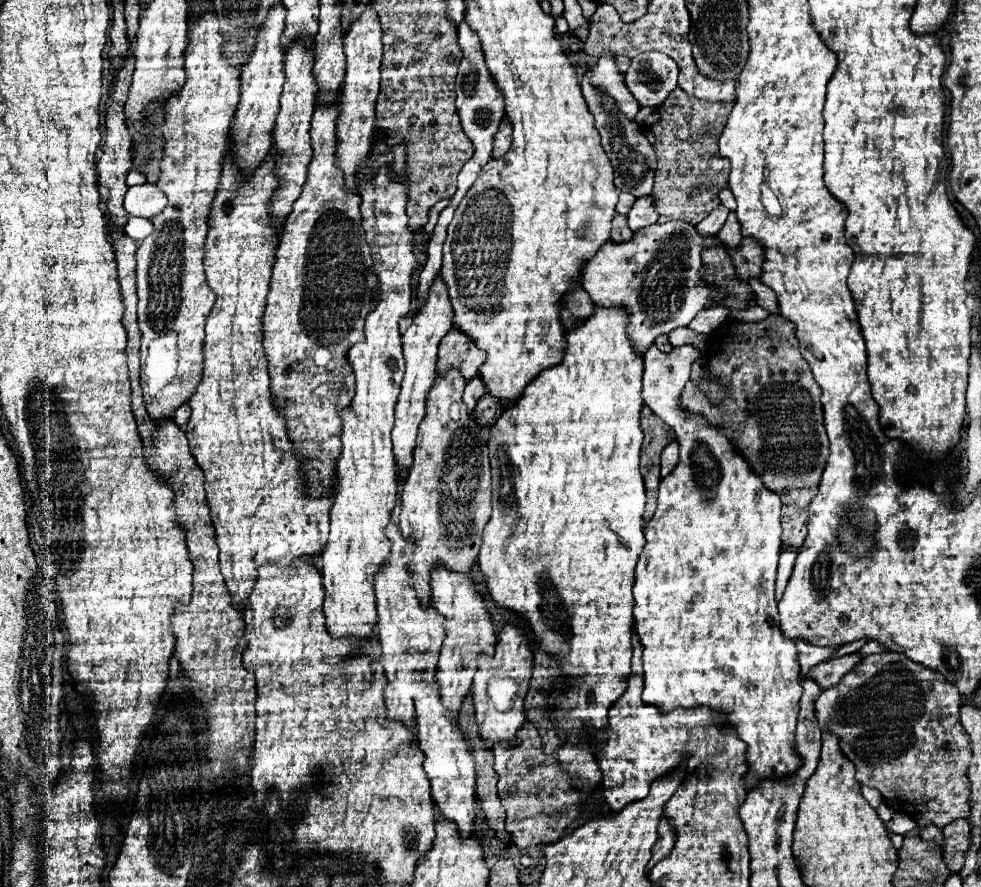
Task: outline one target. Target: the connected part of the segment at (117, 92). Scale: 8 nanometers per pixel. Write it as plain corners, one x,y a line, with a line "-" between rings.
128,56
124,68
118,72
116,76
116,84
112,88
112,94
110,94
110,104
108,104
108,112
106,112
106,130
108,130
108,138
106,138
106,144
104,144
104,150
102,150
102,156
98,160
98,174
100,174
100,184
108,188
108,216
110,216
110,222
116,224
116,228
124,228
130,214
124,210
124,194
128,190
126,186
126,174
130,172
132,168
132,152
130,152
130,136
128,136
128,128
126,128
126,122
124,122
124,104
128,100
128,90
130,90
130,80
132,80
132,68
134,68
134,62
132,62
132,56

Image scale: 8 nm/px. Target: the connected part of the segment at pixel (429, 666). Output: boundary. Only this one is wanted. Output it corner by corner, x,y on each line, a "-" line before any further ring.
390,522
386,528
386,536
392,542
392,552
388,560
388,568
384,566
376,576
376,608
378,608
378,640
382,650
382,666
388,678
388,686
384,688
386,700
386,716
388,720
396,720
402,724
414,724
414,684
420,674
436,672
436,664
440,658
440,648
444,642
444,616
436,612
436,608
422,608
416,592
412,590
410,572
404,568
406,556
412,552
412,544
408,538
400,534
400,528

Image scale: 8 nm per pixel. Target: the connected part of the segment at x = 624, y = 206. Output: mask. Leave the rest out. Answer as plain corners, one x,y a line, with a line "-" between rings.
622,192
622,194
620,194
620,200
618,200
618,204
616,204
616,212
618,212
618,214
628,214
634,202
636,202
636,198
634,198
632,194

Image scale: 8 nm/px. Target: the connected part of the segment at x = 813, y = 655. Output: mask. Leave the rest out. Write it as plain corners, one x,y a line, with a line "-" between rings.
796,640
798,646
798,662
800,666
816,666
824,660
828,660
834,654
834,648
822,648
822,646
812,646
804,640

